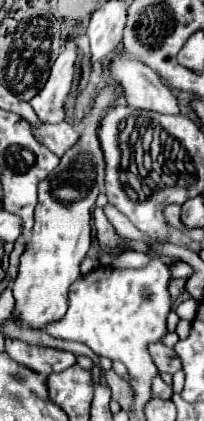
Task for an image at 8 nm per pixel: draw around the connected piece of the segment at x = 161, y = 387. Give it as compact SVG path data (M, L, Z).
M156 377L154 379L154 385L152 385L152 395L168 401L168 399L172 399L172 385L168 385L160 377Z

